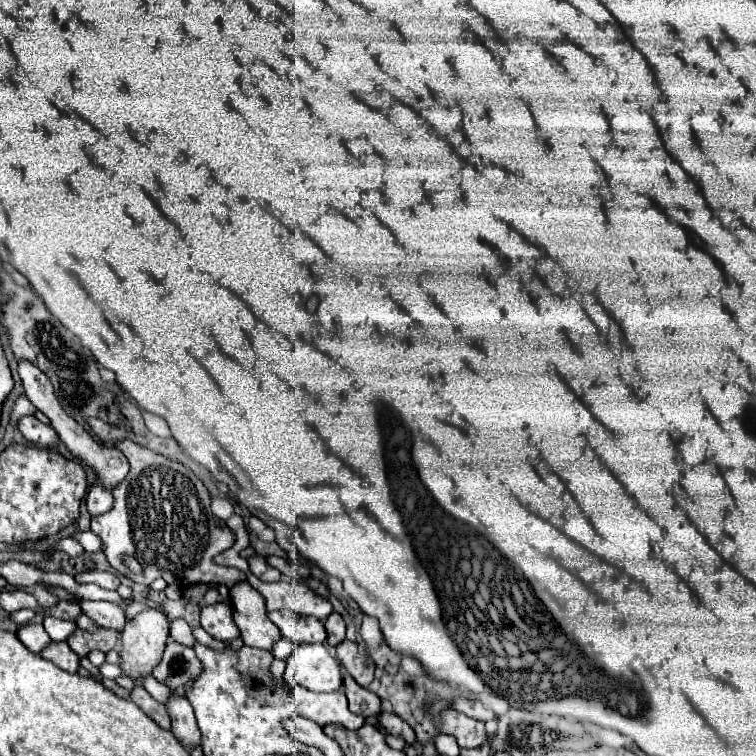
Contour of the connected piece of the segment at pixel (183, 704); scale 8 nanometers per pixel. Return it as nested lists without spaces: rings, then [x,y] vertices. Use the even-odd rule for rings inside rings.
[[[169,697],[165,707],[171,715],[171,733],[185,749],[197,747],[201,743],[201,731],[197,727],[191,703],[187,703],[185,697]]]

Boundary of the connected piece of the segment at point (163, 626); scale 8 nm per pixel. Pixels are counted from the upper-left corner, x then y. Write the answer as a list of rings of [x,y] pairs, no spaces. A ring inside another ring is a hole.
[[[149,607],[129,619],[121,631],[121,649],[119,649],[119,667],[121,671],[131,677],[135,683],[139,683],[143,677],[151,675],[153,669],[159,665],[165,645],[169,639],[169,621],[163,611]]]

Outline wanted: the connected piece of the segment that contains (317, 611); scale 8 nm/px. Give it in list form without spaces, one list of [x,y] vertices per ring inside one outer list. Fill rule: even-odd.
[[[291,583],[291,591],[285,597],[285,607],[299,615],[313,615],[319,621],[325,621],[329,617],[329,613],[333,611],[331,604],[333,605],[325,597],[317,595],[315,591],[301,583]]]

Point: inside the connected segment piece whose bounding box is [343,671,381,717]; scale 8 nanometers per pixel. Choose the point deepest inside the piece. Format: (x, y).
(362, 701)

